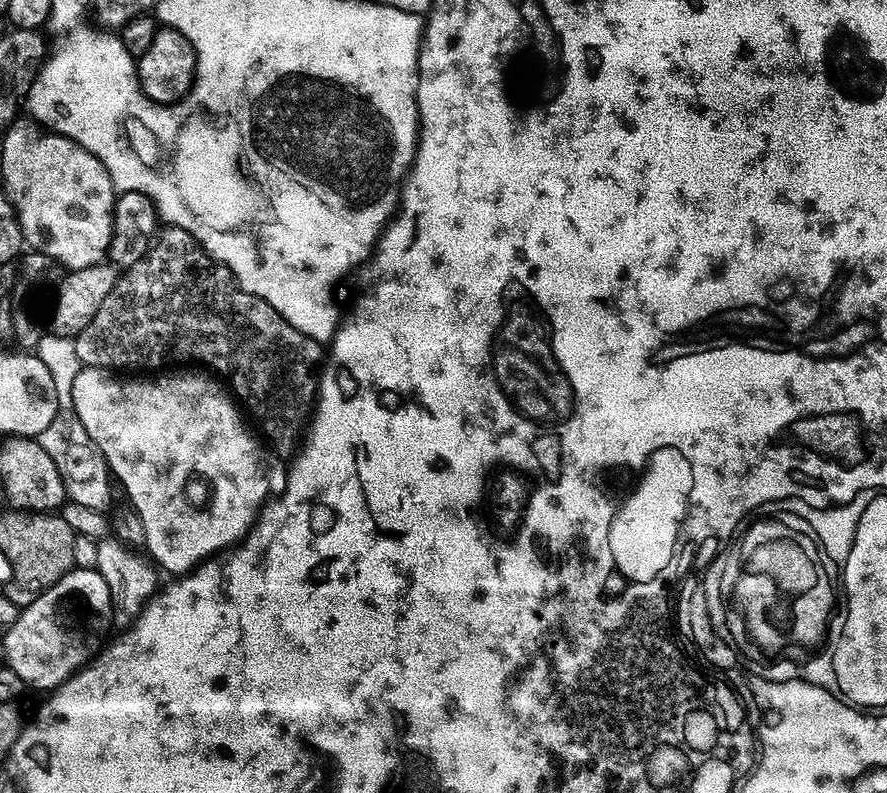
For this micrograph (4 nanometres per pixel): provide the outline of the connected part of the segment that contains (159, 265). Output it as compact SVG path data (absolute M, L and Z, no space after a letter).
M175 226L165 227L157 235L156 239L153 240L148 253L142 258L138 258L138 262L134 262L134 266L123 269L119 273L119 280L114 288L110 290L109 296L102 303L102 306L99 307L90 324L74 337L74 341L81 365L89 368L103 368L105 370L148 368L144 370L160 370L165 366L171 365L168 364L171 360L197 360L200 363L197 365L207 366L217 377L226 381L227 387L231 389L235 399L243 405L246 412L246 407L248 407L249 413L247 412L247 415L249 417L252 415L256 419L256 424L260 427L261 432L259 432L259 435L266 441L267 447L281 458L291 457L301 447L302 437L309 427L310 417L313 415L314 405L318 399L318 373L321 371L322 361L326 356L325 349L317 340L302 334L302 330L294 330L294 326L290 326L290 322L286 322L286 318L282 318L282 314L278 314L278 310L274 310L274 306L270 306L270 302L266 302L262 298L242 290L236 279L232 277L232 271L221 260L216 260L212 257L189 232Z

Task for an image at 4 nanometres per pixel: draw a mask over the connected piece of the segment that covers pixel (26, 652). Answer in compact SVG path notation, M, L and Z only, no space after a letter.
M74 567L34 602L19 609L16 621L2 638L6 667L14 670L29 689L51 690L80 671L105 647L104 635L112 627L112 599L102 574L95 568Z

